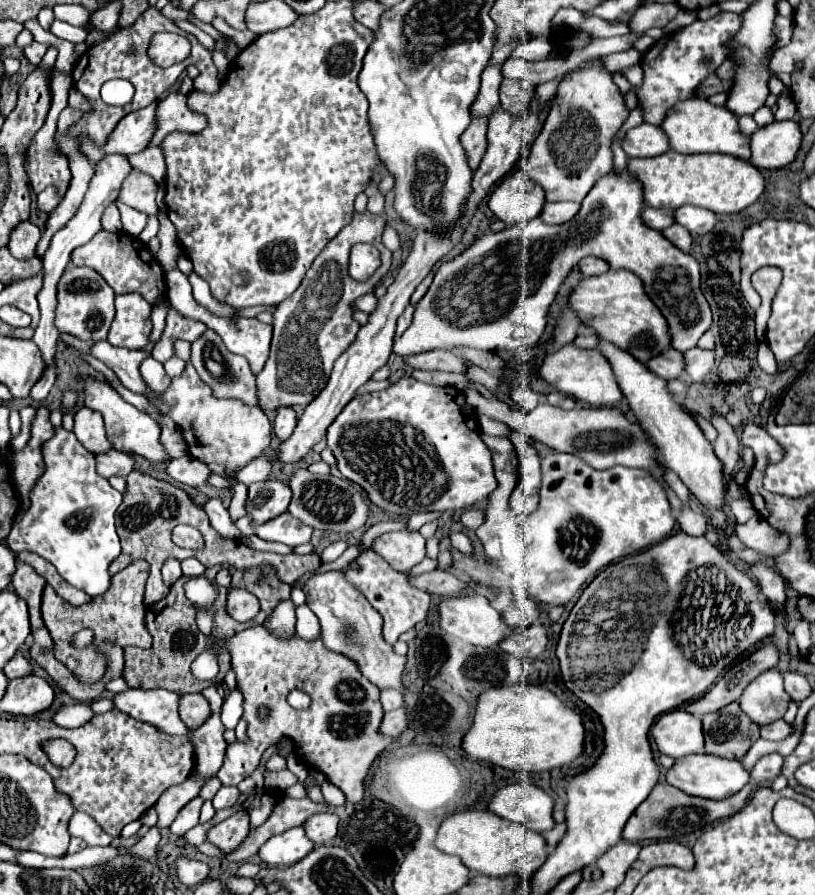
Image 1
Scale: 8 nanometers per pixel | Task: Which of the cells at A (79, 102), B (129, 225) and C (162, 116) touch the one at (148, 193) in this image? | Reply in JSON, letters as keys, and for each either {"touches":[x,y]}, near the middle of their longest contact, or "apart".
{"A":"apart","B":{"touches":[132,207]},"C":"apart"}

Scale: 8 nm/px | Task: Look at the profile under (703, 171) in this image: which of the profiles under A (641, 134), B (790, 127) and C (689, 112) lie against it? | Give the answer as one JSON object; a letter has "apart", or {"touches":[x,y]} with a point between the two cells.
{"A":{"touches":[649,156]},"B":{"touches":[755,165]},"C":{"touches":[710,152]}}

